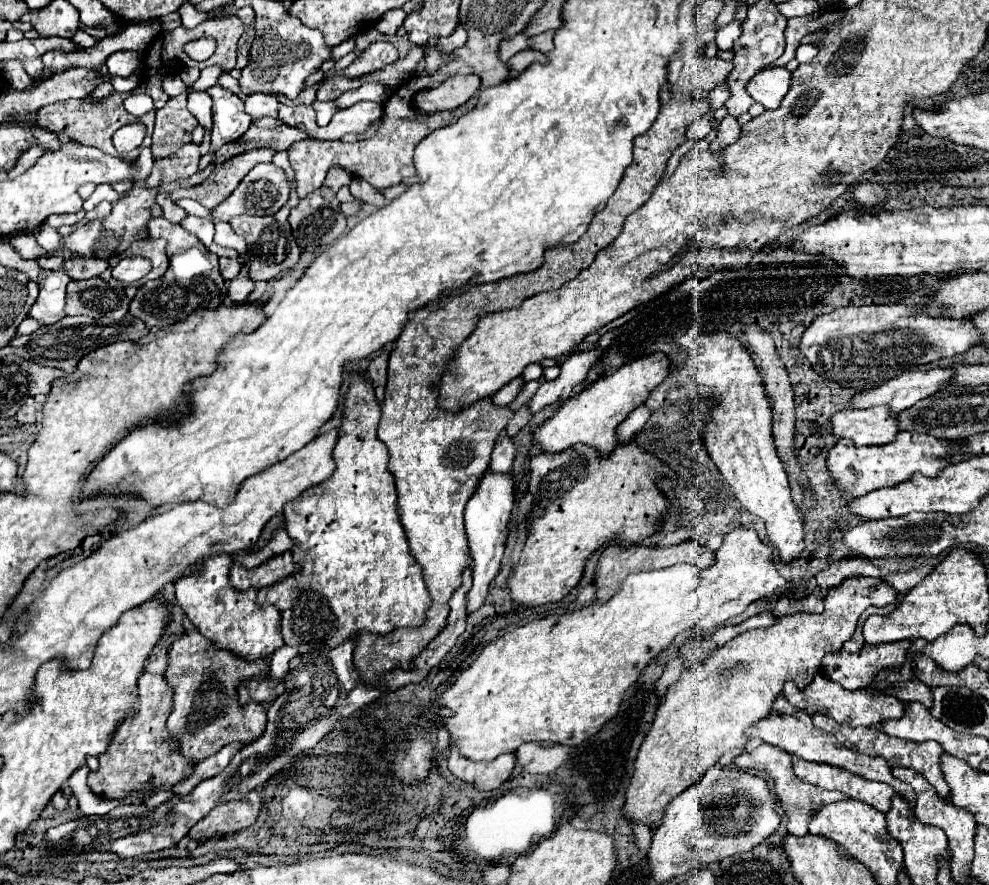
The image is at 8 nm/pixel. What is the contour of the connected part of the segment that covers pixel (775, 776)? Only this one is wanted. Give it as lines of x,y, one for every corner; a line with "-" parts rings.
760,744
758,748
754,748
752,752
744,752
740,756
734,758
734,764
738,770
752,770
752,772
764,772
772,782
774,782
774,794
778,798
778,804
782,810
786,810
788,816
788,832
794,836
804,836
808,834
808,822
814,814
816,808
820,808
822,804
830,804
830,802
838,802
838,800
846,800
846,796
842,792
830,792
830,790
822,790
814,784
806,784
802,780
798,780
798,776
794,776
792,772
792,764
790,764
790,754
782,752
780,748
774,748
770,744

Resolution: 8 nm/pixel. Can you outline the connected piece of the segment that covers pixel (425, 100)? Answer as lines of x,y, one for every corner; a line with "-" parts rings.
452,76
434,90
418,92
414,104
424,112
454,110
468,102
478,88
480,88
478,76

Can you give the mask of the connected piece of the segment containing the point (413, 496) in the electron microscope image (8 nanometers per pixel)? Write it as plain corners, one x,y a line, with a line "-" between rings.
672,94
668,104
660,108
652,128
634,140
634,160
626,168
620,186
610,196
606,208
594,216
586,234
576,244
546,250
544,264
534,272
472,286
466,294
448,296
436,312
422,308
408,314
408,324
396,340
388,362
388,384
378,424
378,438
386,444
390,454
388,470
396,478
398,518
406,532
410,552
422,566
432,606
426,612
424,626
420,628
398,628
386,636
370,632
358,634
354,666
366,684
378,686
382,682
382,674
398,668
412,668
412,658
416,658
428,642
444,630
450,612
448,600
462,582
462,570
470,564
464,532
464,506
476,492
478,480
488,470
496,438
510,422
510,416
514,416
510,406
494,406
490,398
478,400
456,412
442,410
438,406
438,394
448,362
454,358
458,346
474,332
482,316
510,310
514,306
518,308
534,294
556,290
564,282
576,278
578,272
586,270
594,262
596,252
618,238
624,220
652,196
672,152
686,142
686,128
698,118
698,114
690,114
692,106
692,96

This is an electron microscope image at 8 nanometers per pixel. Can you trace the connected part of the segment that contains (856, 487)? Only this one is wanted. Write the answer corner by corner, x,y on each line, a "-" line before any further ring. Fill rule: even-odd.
900,432
894,442
884,446
854,446
850,440
838,440
838,444
830,450
826,462
834,484
840,490
852,496
864,496
872,490
906,482
916,472
924,476
938,476
942,468
952,464
946,460
946,444
948,440
920,432

